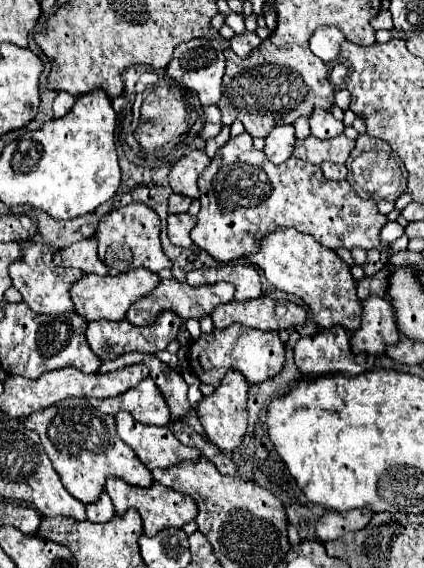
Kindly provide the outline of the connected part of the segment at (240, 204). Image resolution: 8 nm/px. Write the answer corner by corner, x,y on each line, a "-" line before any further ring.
249,133
231,137
225,147
217,151
199,179
199,189
201,211
191,239
215,261
223,263
257,251
257,241
281,225
295,227
329,249
373,249
381,245
379,231
387,223
377,203
361,199
347,181
325,179
319,165
295,157
273,165
265,159
263,151
253,147

